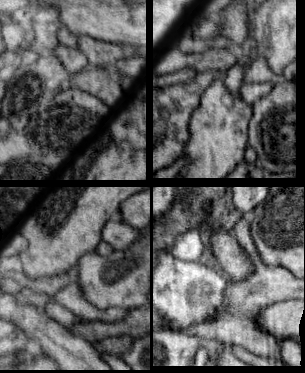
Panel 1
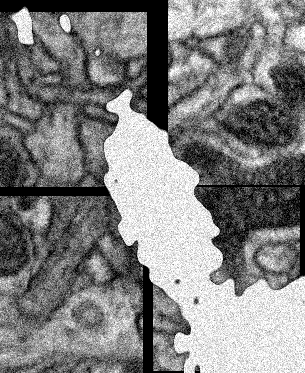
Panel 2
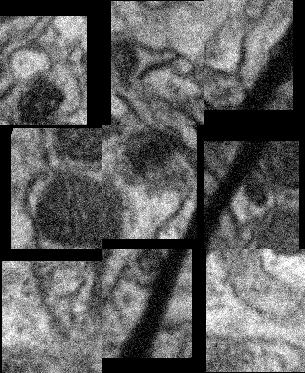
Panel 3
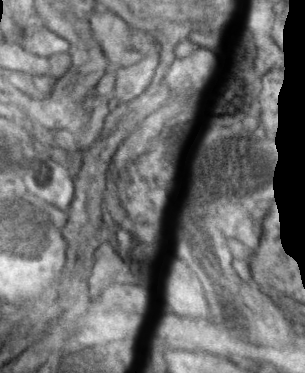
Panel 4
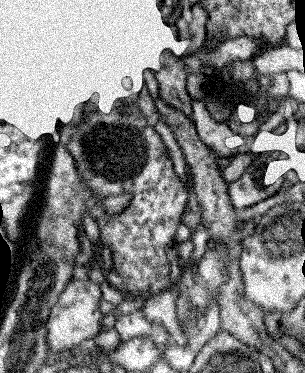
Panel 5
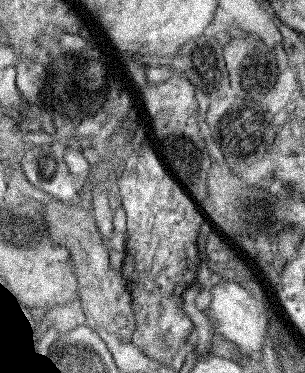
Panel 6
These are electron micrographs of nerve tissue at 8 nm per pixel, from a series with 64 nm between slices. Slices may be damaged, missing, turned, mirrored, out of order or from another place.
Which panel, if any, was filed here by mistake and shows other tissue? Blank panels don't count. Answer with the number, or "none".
none

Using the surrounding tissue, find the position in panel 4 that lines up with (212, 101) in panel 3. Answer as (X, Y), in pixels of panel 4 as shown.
(130, 94)

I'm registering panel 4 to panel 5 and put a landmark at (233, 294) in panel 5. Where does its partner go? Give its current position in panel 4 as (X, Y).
(73, 291)

